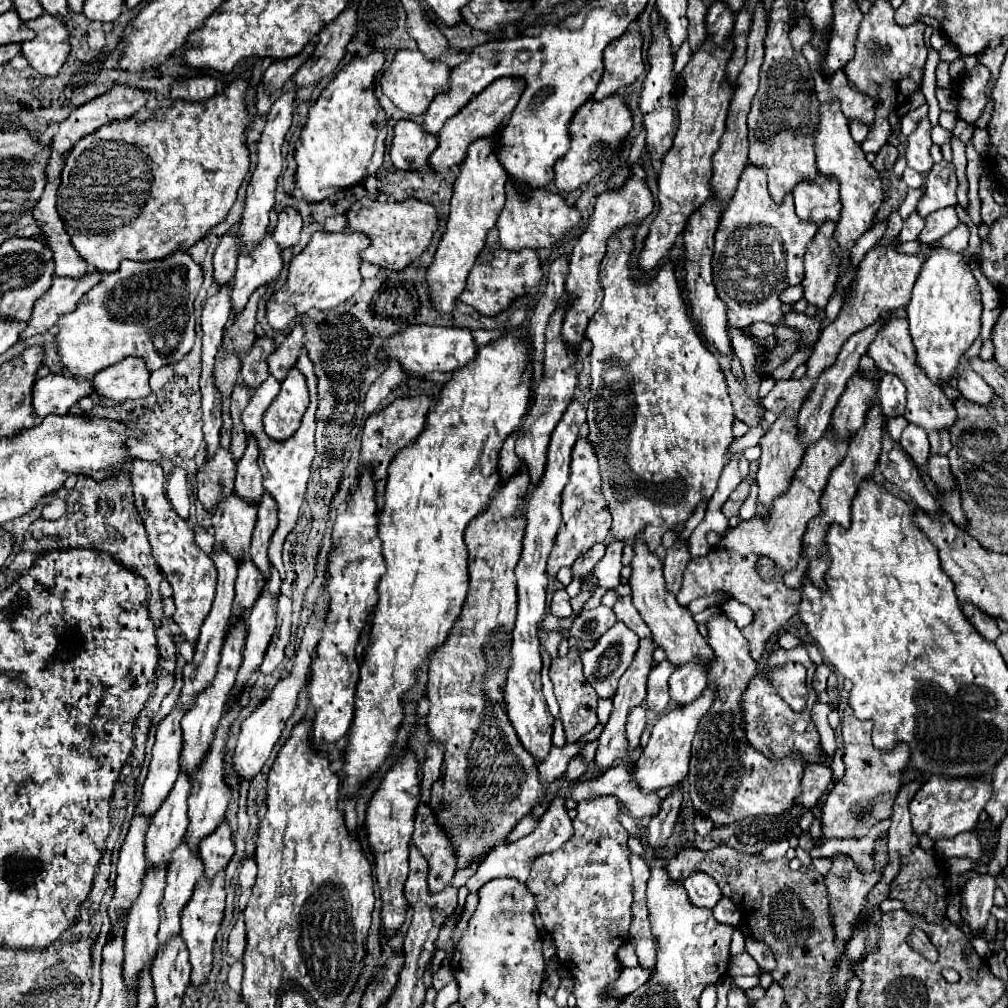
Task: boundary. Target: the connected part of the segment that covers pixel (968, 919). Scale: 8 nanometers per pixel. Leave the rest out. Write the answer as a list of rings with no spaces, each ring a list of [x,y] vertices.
[[[979,875],[969,879],[969,883],[961,893],[961,917],[969,925],[973,937],[977,937],[987,925],[995,889],[997,883],[991,875]]]

